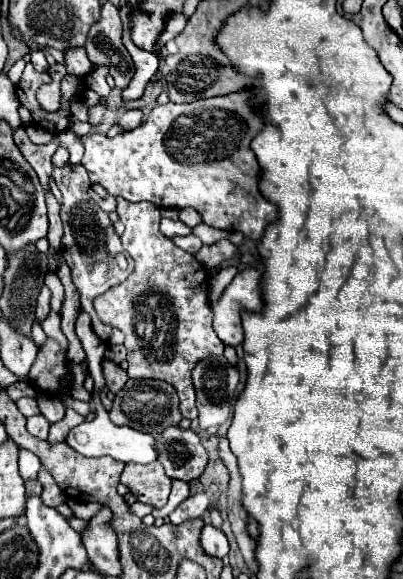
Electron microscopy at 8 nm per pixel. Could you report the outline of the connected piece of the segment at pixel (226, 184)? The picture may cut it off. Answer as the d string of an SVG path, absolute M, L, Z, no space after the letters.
M237 91L223 97L199 99L177 105L167 103L155 107L143 125L117 137L85 135L85 155L81 165L87 169L91 183L101 185L109 195L127 201L151 201L157 207L193 207L203 215L203 221L217 229L241 231L247 239L259 239L265 227L277 219L277 207L265 201L257 189L259 165L249 147L251 139L261 131L261 113L247 105L247 93Z

